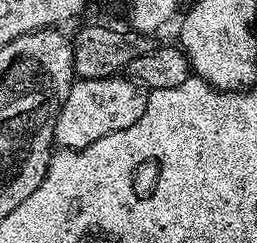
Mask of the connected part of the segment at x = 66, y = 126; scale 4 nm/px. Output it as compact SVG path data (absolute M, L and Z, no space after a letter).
M123 74L101 79L76 79L56 118L55 146L69 151L81 151L86 145L94 145L94 141L110 133L130 129L130 125L134 125L134 121L146 113L148 93L147 87Z

